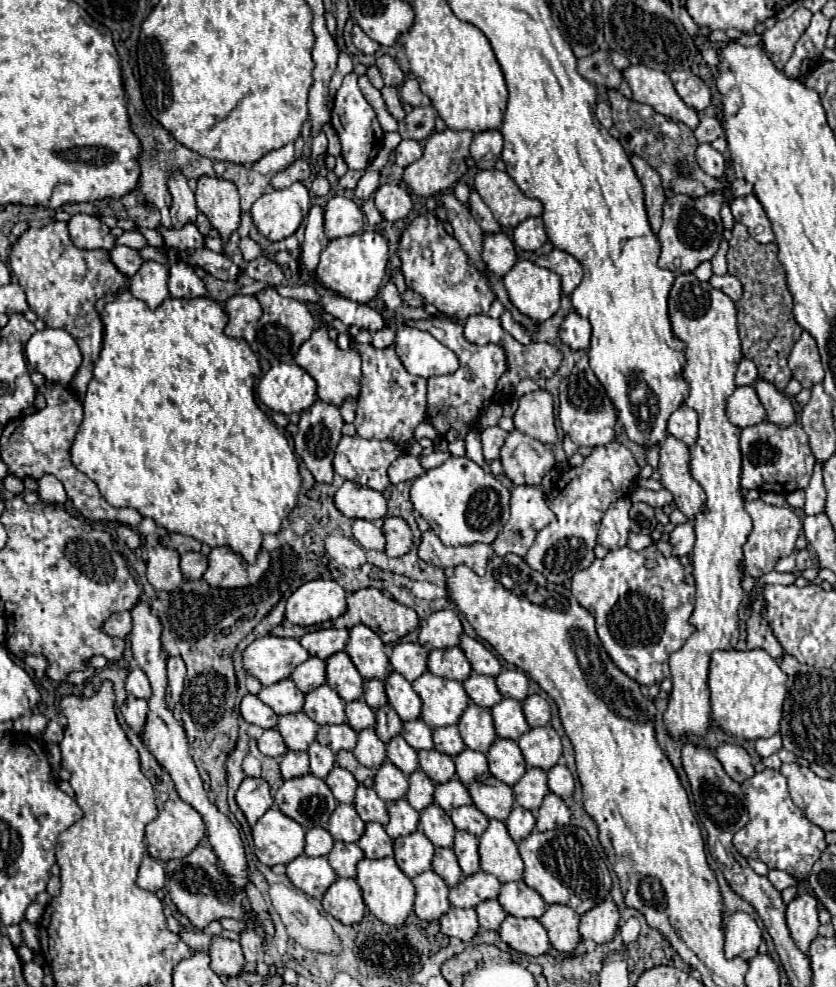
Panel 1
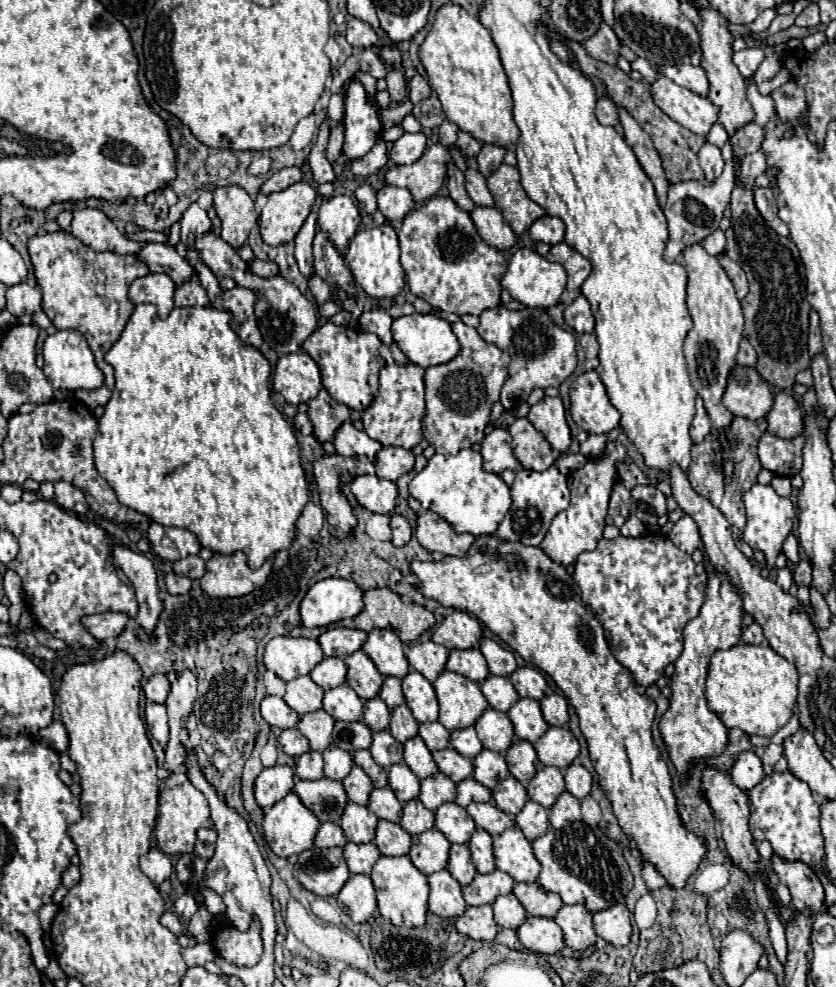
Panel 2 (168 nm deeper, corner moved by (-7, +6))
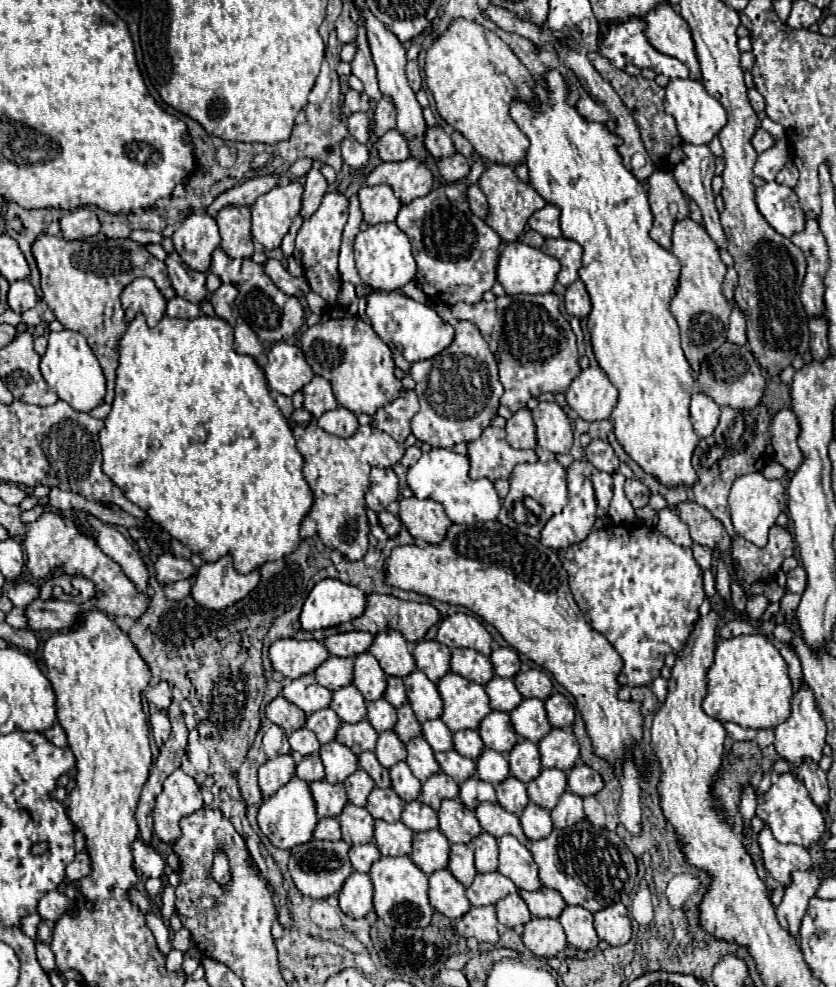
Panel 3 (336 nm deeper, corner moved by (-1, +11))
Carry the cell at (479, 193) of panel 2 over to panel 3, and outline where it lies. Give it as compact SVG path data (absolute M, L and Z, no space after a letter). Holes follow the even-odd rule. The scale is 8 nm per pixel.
M456 153L454 157L438 161L438 169L440 169L442 177L446 179L446 183L454 183L454 181L462 179L470 171L470 163L466 161L466 157Z

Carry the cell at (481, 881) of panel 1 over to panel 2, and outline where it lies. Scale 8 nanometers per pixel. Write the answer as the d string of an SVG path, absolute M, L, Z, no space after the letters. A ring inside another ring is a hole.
M494 870L490 874L476 874L474 880L462 888L462 892L468 906L482 906L492 904L502 894L510 894L512 888L514 880L506 872Z

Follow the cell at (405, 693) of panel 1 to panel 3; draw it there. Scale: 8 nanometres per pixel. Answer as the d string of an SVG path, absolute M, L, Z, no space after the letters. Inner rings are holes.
M414 669L408 677L404 677L404 687L406 687L408 703L420 723L442 715L440 693L436 685L422 671Z

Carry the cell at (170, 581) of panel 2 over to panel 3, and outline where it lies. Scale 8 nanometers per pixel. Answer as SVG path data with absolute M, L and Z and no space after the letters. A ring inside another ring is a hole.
M176 581L176 583L166 583L164 585L164 593L168 599L176 599L180 601L182 597L186 597L190 593L190 581Z

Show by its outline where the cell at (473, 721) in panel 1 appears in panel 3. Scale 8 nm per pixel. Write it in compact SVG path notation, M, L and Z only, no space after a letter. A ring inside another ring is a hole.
M502 711L488 713L482 719L478 733L486 747L500 753L508 753L516 745L516 733L514 729L510 729L510 717L508 713L502 713Z

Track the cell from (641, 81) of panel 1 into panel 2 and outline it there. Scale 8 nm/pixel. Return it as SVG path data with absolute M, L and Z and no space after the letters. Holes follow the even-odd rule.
M662 74L652 84L652 96L656 106L664 114L668 114L674 122L682 124L694 134L706 136L712 128L712 122L718 120L720 110L716 110L716 106L708 98L678 86Z

